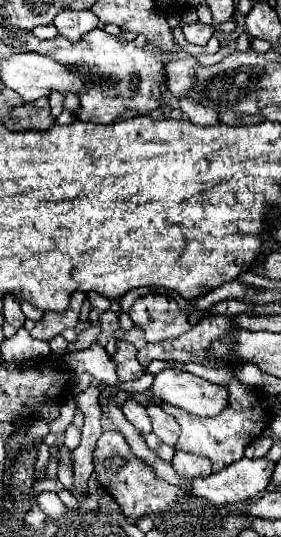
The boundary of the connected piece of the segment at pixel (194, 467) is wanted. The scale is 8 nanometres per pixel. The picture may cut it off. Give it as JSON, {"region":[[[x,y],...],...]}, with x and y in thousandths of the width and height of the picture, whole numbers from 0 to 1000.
{"region":[[[623,842],[616,872],[630,875],[630,883],[637,883],[644,890],[658,890],[658,909],[651,909],[658,920],[680,920],[673,898],[680,898],[687,890],[744,886],[744,883],[751,883],[751,860],[744,860],[744,853],[694,849],[694,845],[673,845],[673,842]]]}

